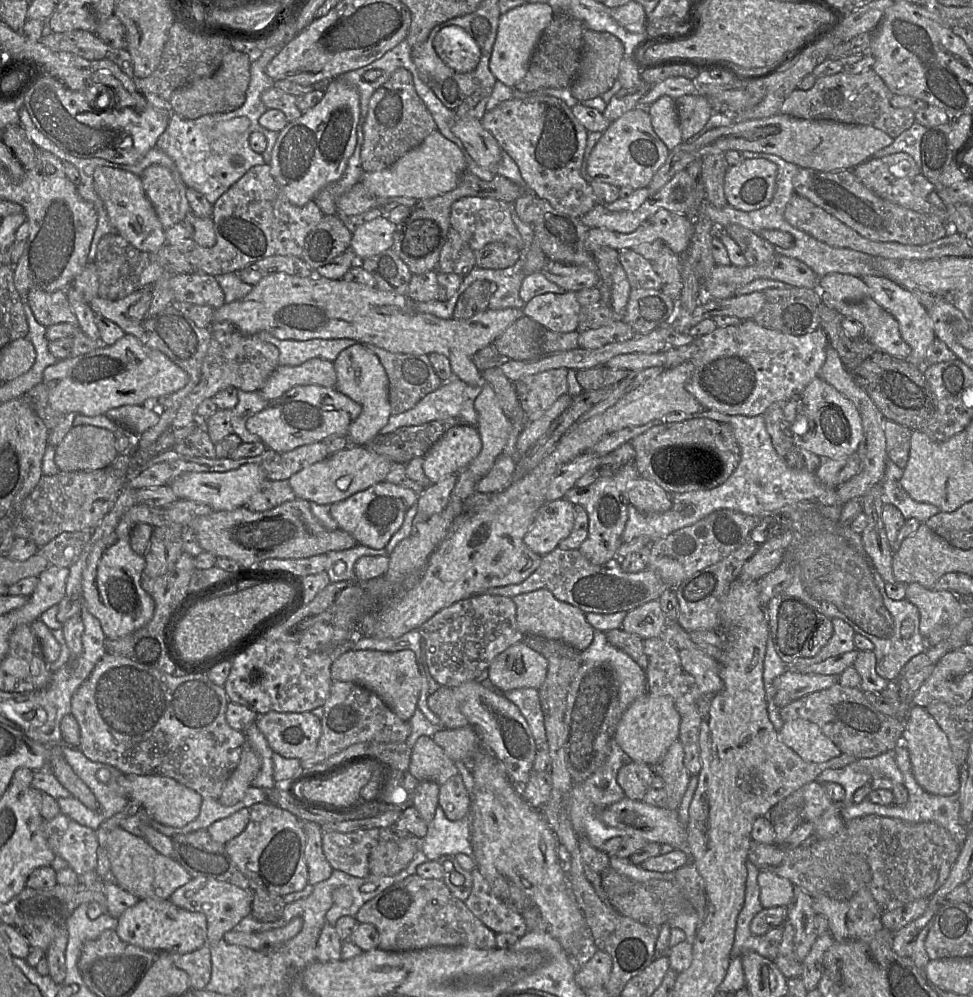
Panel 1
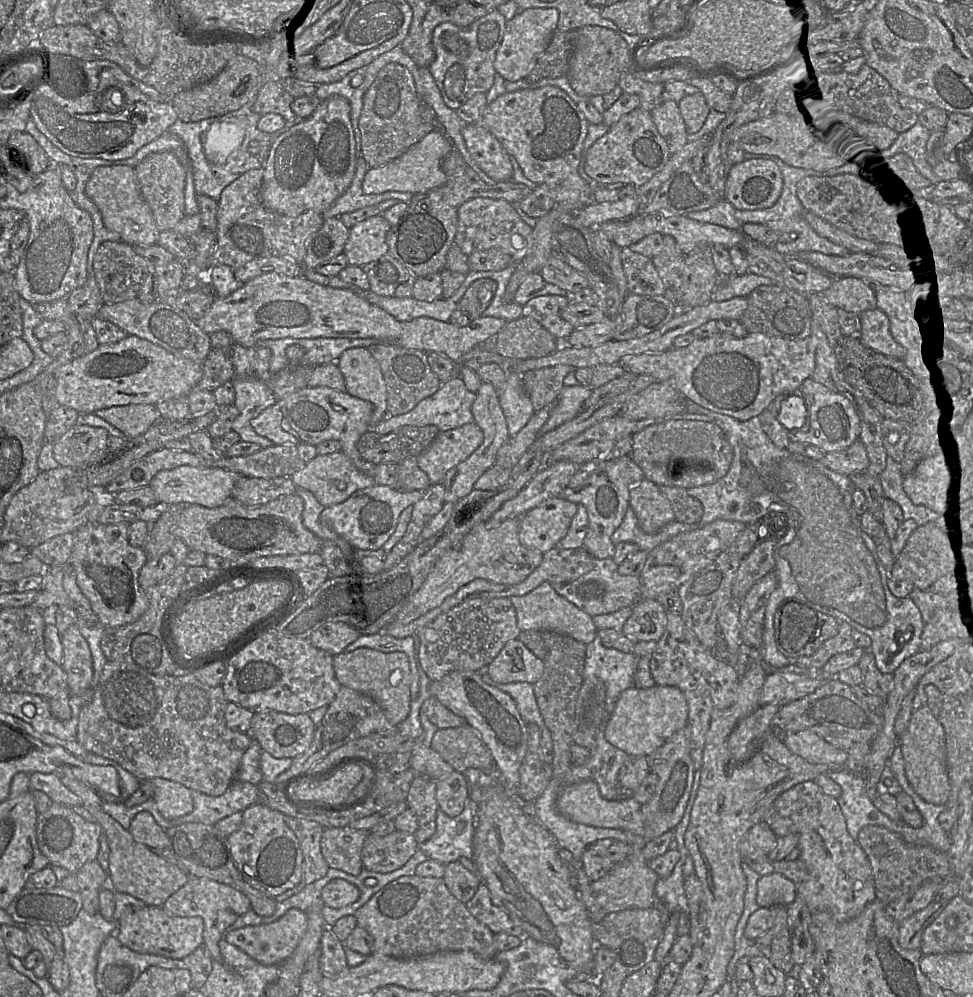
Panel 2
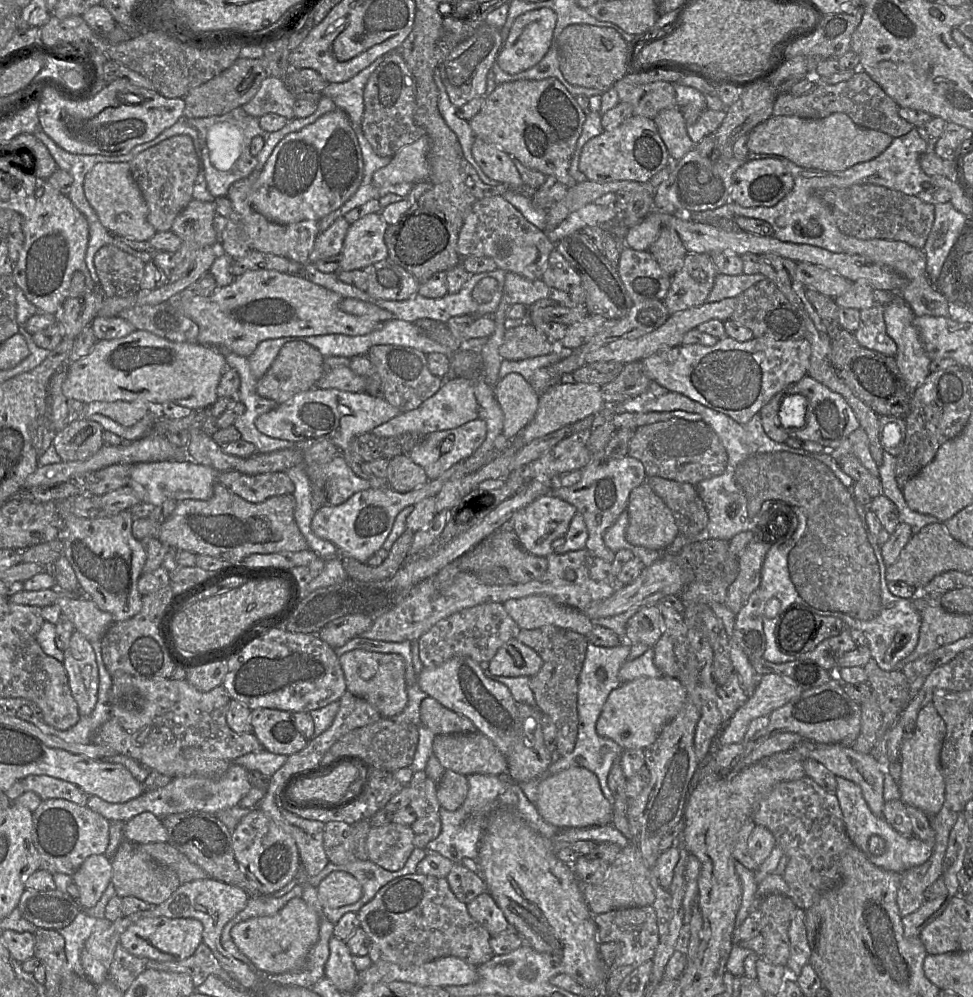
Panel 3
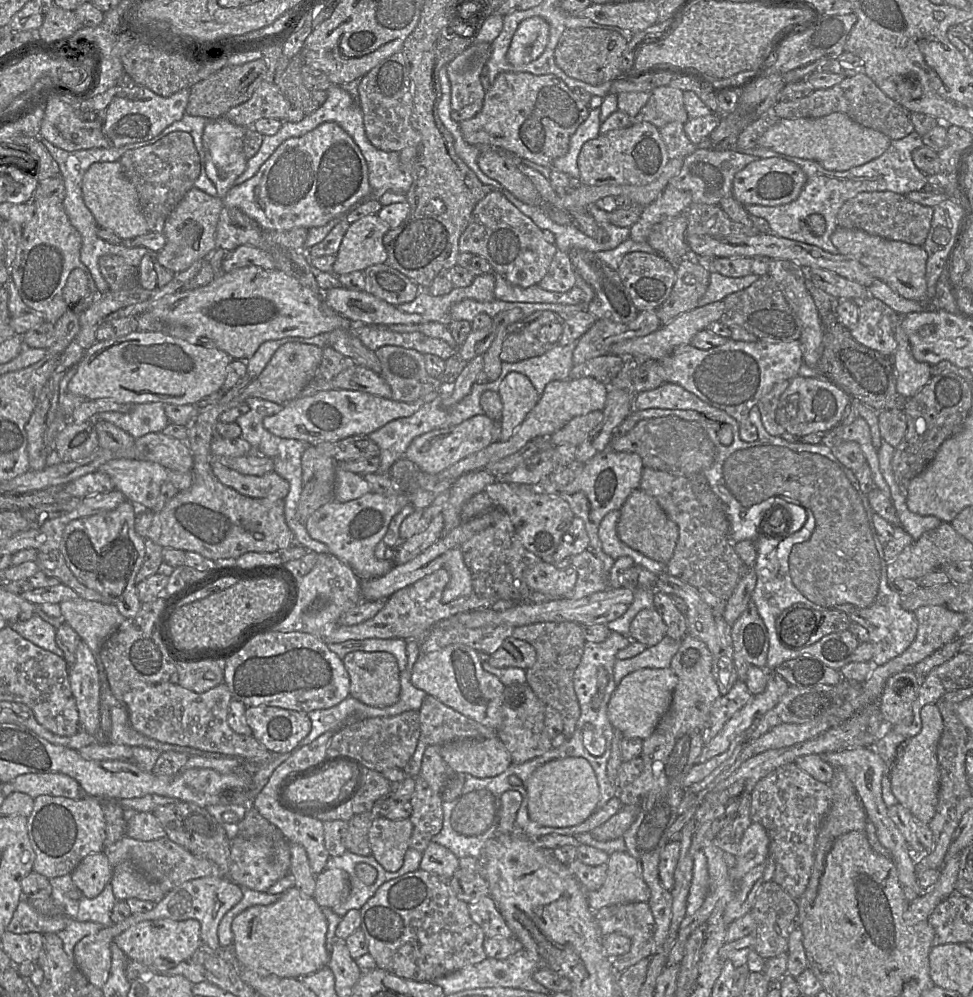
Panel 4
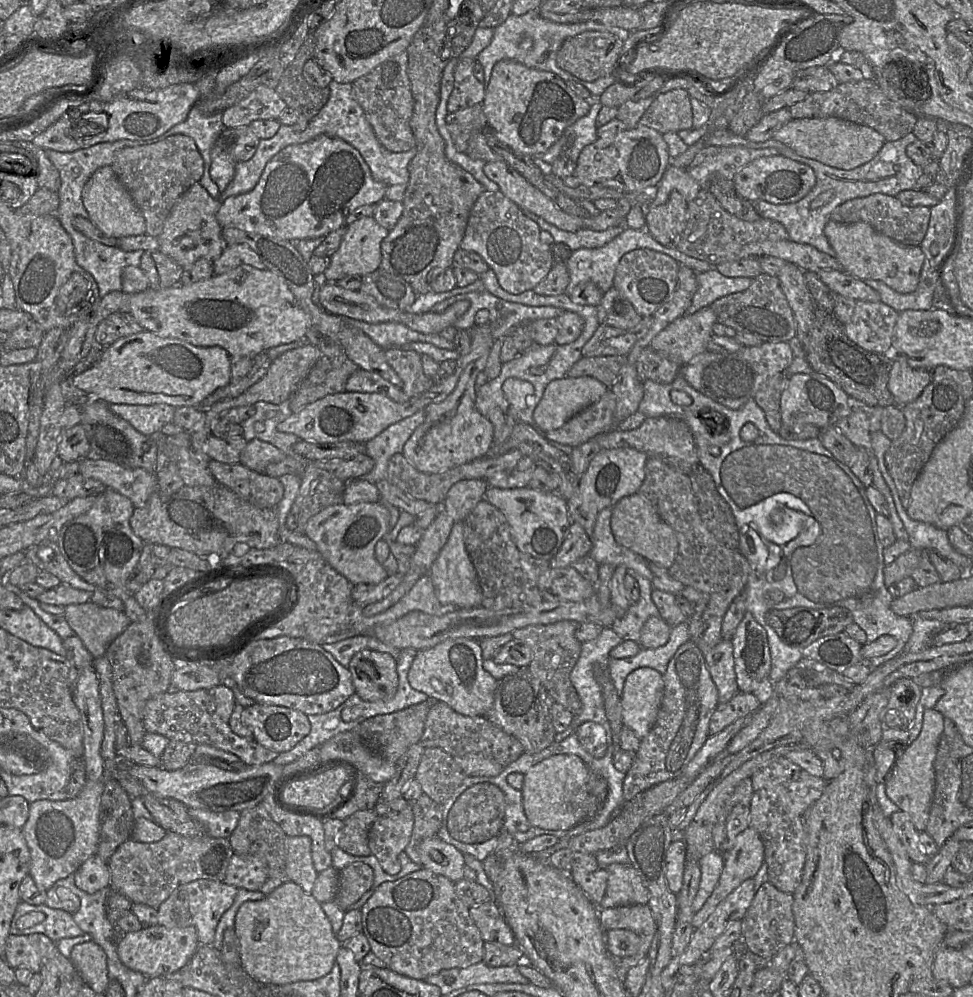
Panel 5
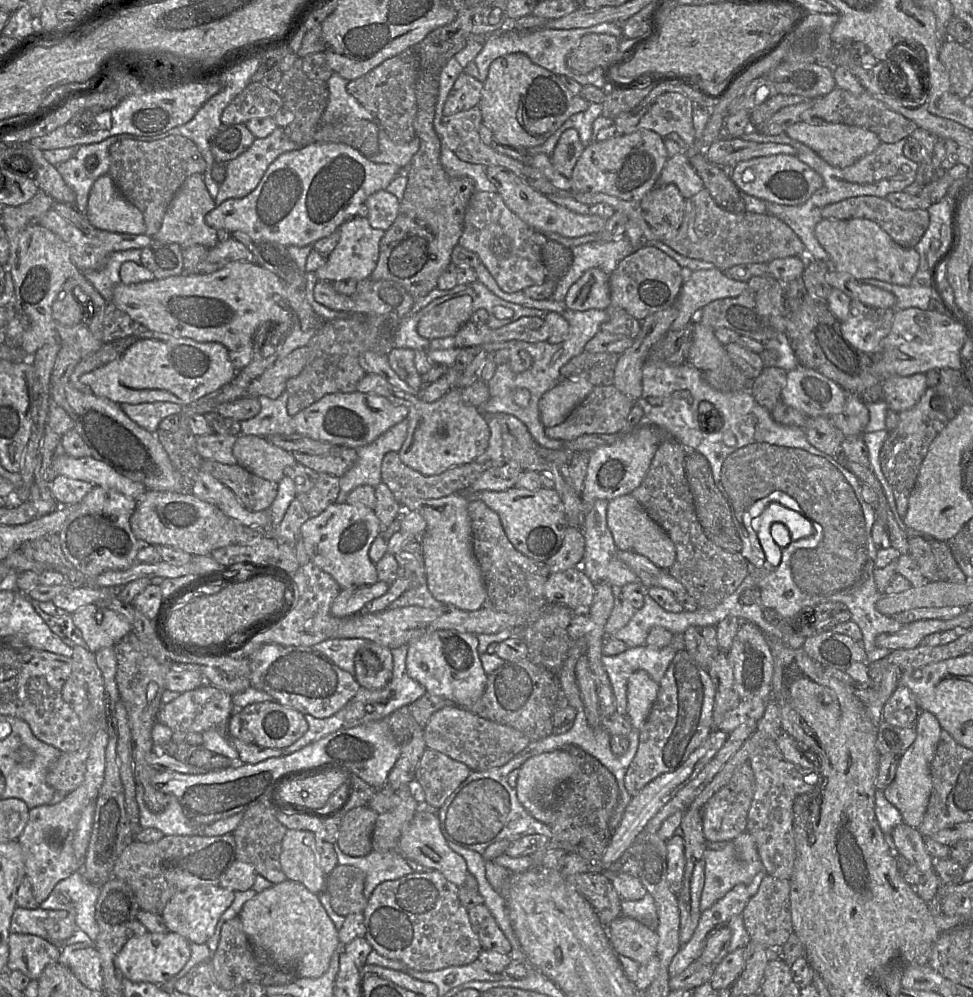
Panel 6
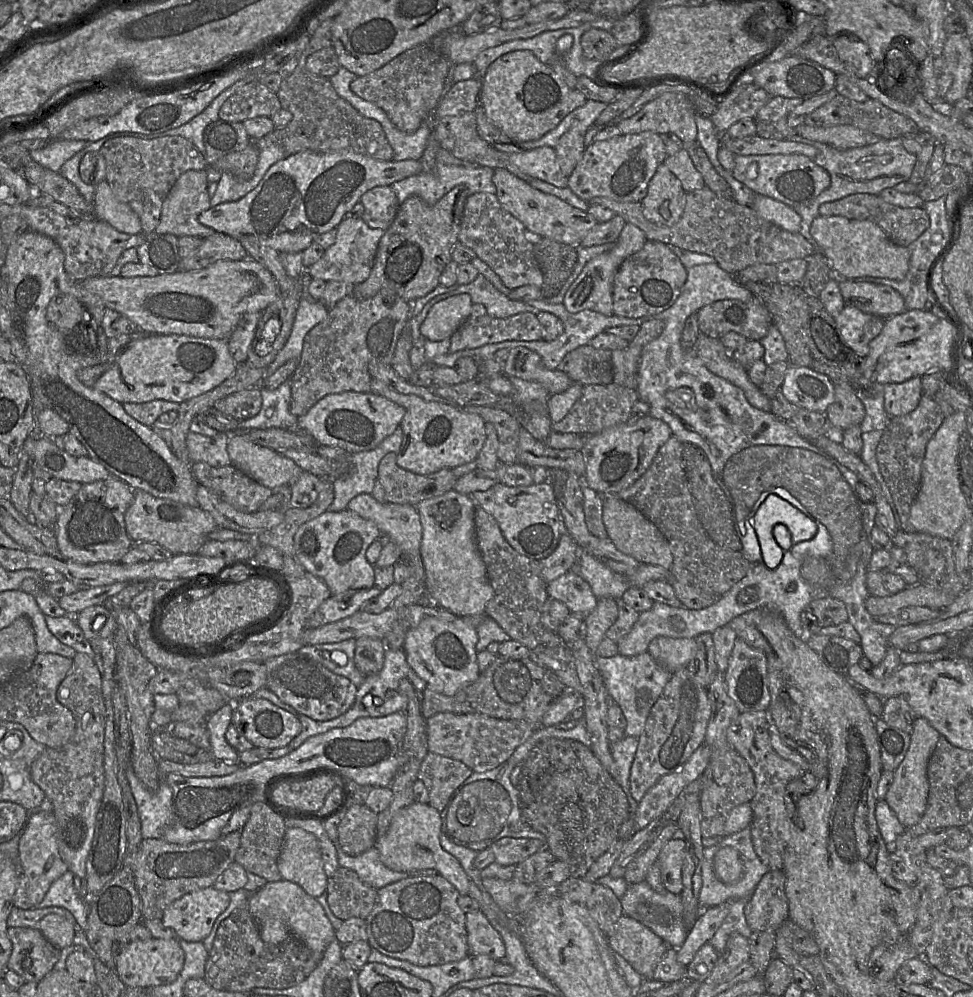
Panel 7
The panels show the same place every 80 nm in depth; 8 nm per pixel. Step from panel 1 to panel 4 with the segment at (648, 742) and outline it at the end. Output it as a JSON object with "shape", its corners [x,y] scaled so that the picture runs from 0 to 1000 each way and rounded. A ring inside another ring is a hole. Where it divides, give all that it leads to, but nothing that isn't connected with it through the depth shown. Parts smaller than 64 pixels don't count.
{"shape":[[[660,670],[642,678],[630,694],[624,709],[624,718],[632,731],[644,740],[666,740],[677,722],[688,711],[697,685],[689,670]]]}

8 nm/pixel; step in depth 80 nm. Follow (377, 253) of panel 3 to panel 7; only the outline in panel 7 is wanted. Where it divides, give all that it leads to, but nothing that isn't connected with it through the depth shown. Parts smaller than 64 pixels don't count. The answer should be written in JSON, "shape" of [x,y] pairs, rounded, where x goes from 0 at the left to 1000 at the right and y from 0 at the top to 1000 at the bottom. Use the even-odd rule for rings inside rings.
{"shape":[[[355,218],[345,228],[344,243],[333,251],[331,258],[313,269],[322,280],[330,280],[334,283],[349,282],[359,285],[370,285],[380,276],[384,265],[388,244],[395,235],[393,230],[379,228],[372,219]]]}

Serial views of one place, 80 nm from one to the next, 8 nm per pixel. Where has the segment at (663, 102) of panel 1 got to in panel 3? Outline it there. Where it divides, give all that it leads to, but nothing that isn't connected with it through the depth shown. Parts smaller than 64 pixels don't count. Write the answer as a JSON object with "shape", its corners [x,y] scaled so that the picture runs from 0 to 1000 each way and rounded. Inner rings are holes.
{"shape":[[[697,107],[683,109],[671,119],[676,133],[682,142],[689,161],[698,161],[714,148],[707,136],[705,122]]]}

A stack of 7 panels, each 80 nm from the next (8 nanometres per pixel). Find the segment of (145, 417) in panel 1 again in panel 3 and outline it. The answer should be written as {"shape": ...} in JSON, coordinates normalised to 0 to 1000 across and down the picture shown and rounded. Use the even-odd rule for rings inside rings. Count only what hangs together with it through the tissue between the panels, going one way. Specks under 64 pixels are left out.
{"shape":[[[98,402],[87,405],[85,418],[95,415],[105,415],[119,422],[126,427],[137,427],[152,414],[151,402]]]}

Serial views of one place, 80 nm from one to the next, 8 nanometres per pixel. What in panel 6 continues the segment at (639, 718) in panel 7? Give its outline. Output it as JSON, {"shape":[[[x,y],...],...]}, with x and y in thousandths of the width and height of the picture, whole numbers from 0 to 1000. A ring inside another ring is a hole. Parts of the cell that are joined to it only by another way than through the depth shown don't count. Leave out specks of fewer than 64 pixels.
{"shape":[[[693,636],[690,645],[681,650],[664,646],[645,650],[630,658],[619,657],[618,663],[624,674],[633,701],[634,714],[644,719],[644,686],[647,677],[662,672],[678,686],[694,656],[704,651],[703,636]]]}

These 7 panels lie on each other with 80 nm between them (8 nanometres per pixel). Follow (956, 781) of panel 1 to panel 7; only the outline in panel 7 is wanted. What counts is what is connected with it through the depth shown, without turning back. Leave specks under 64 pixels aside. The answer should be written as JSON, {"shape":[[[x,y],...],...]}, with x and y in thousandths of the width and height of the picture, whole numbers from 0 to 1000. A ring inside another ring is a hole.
{"shape":[[[941,719],[935,736],[935,747],[930,759],[919,773],[918,783],[910,796],[910,803],[929,829],[941,827],[948,820],[955,794],[953,769],[966,735],[949,719]]]}

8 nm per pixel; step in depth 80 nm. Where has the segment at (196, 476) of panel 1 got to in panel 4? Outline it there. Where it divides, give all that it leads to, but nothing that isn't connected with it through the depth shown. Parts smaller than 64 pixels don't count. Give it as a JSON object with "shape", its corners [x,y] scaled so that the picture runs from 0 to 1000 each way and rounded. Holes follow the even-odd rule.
{"shape":[[[117,460],[101,470],[109,474],[129,502],[149,511],[162,504],[165,486],[176,483],[183,492],[193,490],[198,483],[198,473],[181,473],[160,463],[135,460]]]}

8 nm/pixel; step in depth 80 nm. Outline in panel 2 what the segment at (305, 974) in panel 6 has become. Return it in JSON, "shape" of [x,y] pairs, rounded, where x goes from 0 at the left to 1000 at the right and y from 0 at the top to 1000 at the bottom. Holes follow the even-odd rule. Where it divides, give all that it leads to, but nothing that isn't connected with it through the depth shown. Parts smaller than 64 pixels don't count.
{"shape":[[[299,911],[282,925],[235,934],[229,941],[270,968],[289,968],[305,951],[316,932],[316,923],[312,914]]]}

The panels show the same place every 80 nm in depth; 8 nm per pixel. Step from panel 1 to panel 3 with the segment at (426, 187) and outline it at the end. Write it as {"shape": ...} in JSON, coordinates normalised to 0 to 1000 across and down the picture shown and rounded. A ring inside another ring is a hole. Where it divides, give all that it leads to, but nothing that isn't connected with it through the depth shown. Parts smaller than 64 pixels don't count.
{"shape":[[[439,134],[414,146],[403,156],[400,164],[384,173],[382,185],[385,188],[394,188],[413,183],[427,185],[437,181],[441,175],[439,163],[441,146]]]}

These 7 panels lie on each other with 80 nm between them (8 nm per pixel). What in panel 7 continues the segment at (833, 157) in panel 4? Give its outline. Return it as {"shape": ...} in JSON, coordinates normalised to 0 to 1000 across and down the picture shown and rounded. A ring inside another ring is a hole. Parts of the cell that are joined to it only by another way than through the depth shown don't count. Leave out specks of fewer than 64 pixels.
{"shape":[[[827,124],[817,128],[819,135],[852,145],[859,149],[875,149],[899,144],[904,139],[874,125],[835,127]]]}

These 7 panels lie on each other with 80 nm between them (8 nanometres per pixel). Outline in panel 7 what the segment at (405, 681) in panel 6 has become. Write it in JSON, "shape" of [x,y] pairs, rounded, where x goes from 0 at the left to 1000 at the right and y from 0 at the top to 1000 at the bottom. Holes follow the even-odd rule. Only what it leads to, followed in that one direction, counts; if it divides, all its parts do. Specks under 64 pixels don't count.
{"shape":[[[397,647],[393,671],[376,678],[367,691],[366,706],[370,706],[376,697],[382,697],[379,717],[372,719],[395,719],[415,713],[418,700],[412,696],[410,689],[414,680],[419,681],[430,695],[438,691],[438,684],[419,667],[415,651],[404,651]]]}

